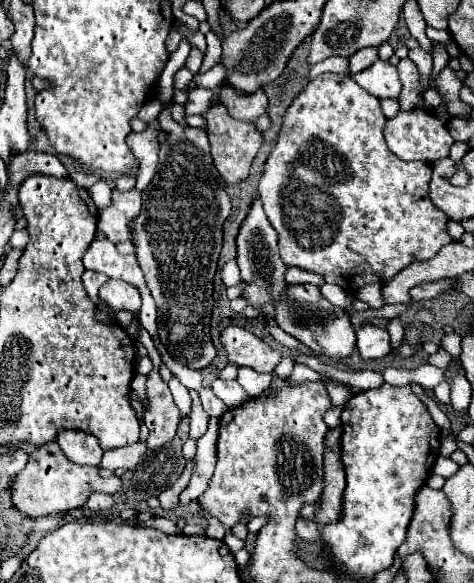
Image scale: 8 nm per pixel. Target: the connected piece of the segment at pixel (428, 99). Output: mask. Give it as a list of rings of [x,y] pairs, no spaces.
[[[428,88],[424,91],[423,99],[425,100],[425,107],[427,109],[434,109],[443,103],[442,97],[432,88]]]

